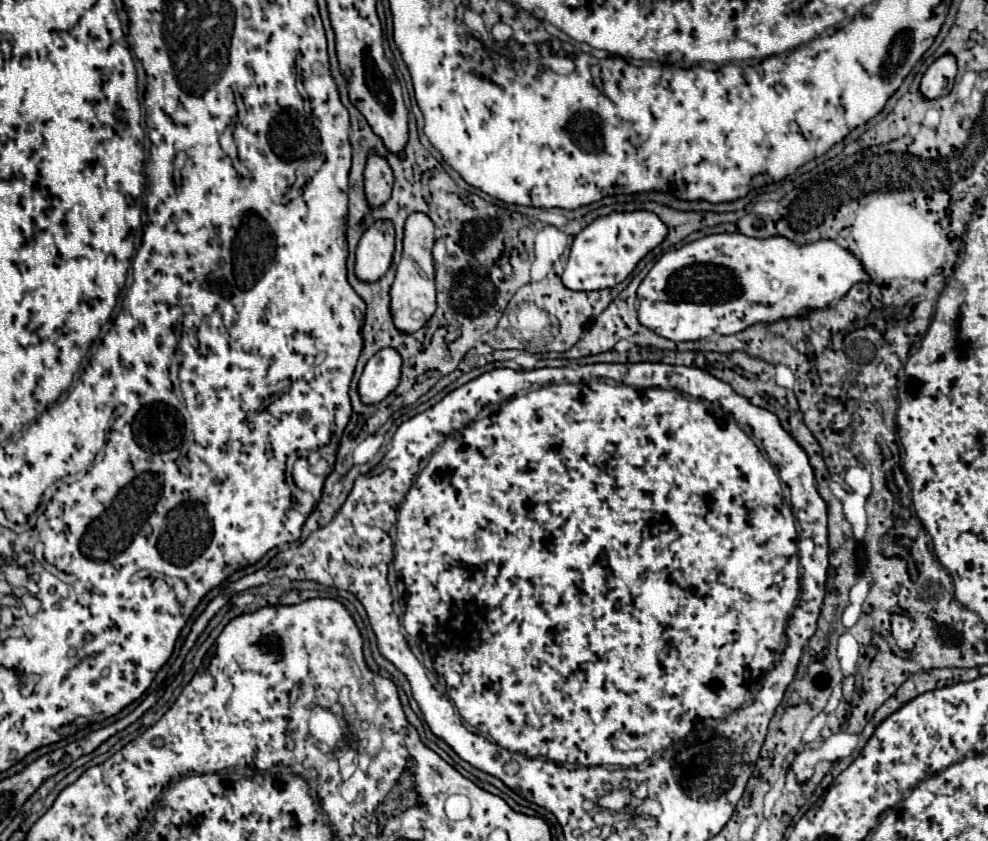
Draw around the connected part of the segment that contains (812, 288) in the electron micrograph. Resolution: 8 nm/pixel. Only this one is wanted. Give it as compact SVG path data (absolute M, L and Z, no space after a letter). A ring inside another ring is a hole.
M739 233L707 235L665 253L637 289L637 319L643 327L671 341L697 341L711 335L733 335L753 323L771 323L791 315L803 315L813 307L827 307L839 301L851 285L869 281L861 263L853 253L835 241L815 241L811 245L795 245L785 237L753 239Z

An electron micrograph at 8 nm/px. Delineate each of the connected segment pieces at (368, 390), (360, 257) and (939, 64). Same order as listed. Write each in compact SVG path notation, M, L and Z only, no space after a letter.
M381 349L375 353L359 379L359 397L365 405L377 405L383 401L399 383L401 377L401 357L395 349Z
M377 221L373 227L369 227L355 251L355 275L363 283L375 283L379 281L393 257L395 249L395 231L389 221Z
M941 55L939 59L935 59L931 63L931 67L925 71L923 79L921 79L921 95L925 99L939 99L943 95L947 95L953 87L953 79L957 73L957 65L955 65L955 57L951 55Z

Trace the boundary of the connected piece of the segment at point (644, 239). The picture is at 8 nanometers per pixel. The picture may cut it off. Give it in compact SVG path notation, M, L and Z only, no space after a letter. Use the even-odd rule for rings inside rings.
M633 211L633 213L611 213L595 219L587 225L571 245L571 253L563 271L563 285L573 291L595 291L615 287L621 283L635 265L655 249L667 235L667 227L655 213Z

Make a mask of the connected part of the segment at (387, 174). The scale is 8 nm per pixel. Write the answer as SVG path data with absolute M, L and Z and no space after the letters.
M371 155L365 167L365 197L371 209L383 207L391 197L393 173L383 157Z

